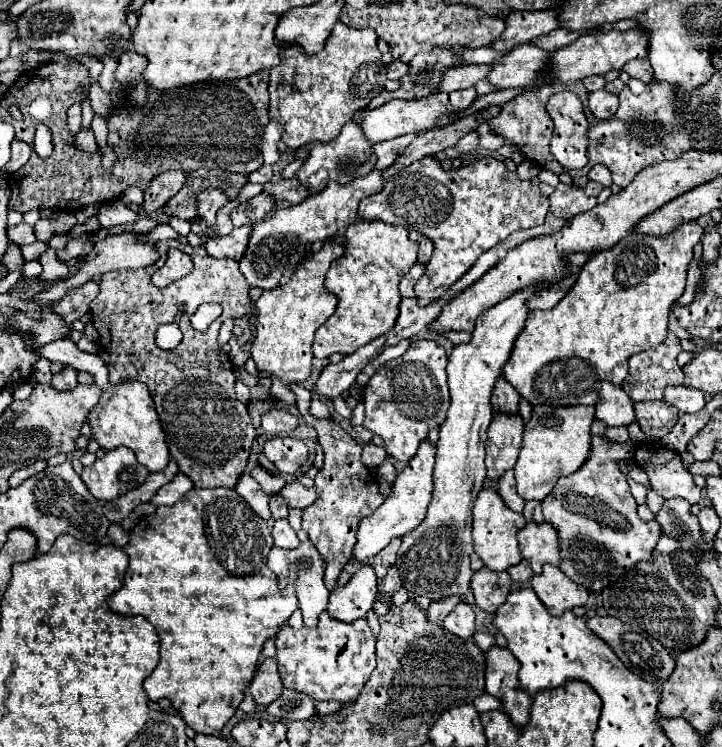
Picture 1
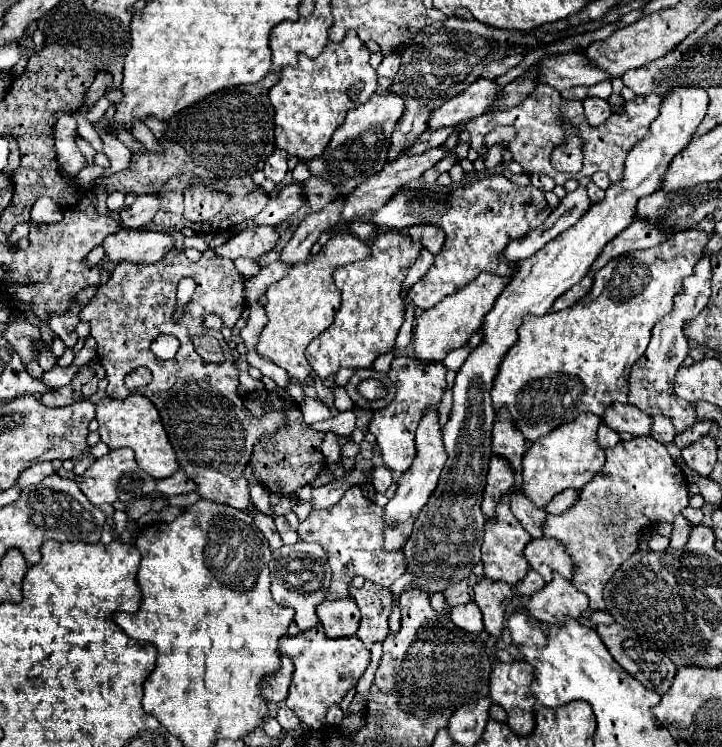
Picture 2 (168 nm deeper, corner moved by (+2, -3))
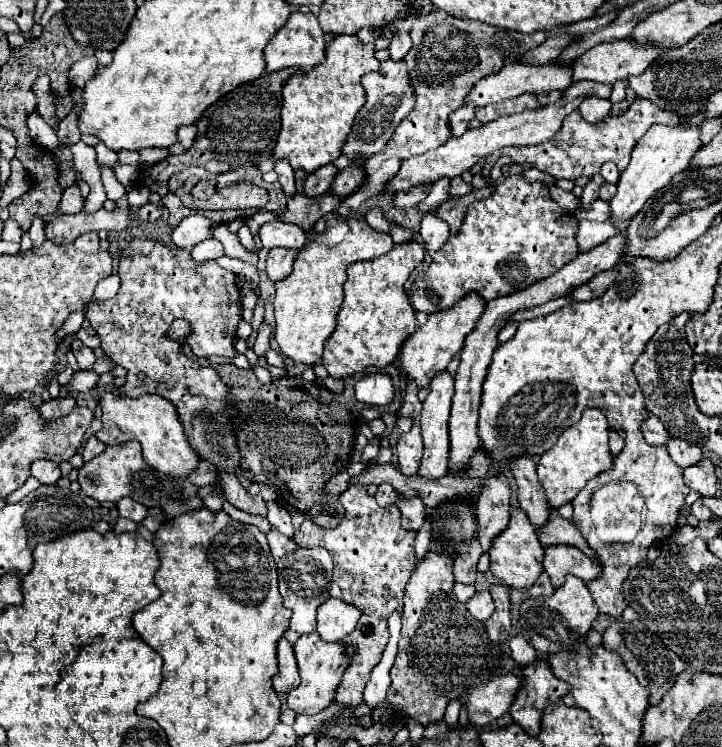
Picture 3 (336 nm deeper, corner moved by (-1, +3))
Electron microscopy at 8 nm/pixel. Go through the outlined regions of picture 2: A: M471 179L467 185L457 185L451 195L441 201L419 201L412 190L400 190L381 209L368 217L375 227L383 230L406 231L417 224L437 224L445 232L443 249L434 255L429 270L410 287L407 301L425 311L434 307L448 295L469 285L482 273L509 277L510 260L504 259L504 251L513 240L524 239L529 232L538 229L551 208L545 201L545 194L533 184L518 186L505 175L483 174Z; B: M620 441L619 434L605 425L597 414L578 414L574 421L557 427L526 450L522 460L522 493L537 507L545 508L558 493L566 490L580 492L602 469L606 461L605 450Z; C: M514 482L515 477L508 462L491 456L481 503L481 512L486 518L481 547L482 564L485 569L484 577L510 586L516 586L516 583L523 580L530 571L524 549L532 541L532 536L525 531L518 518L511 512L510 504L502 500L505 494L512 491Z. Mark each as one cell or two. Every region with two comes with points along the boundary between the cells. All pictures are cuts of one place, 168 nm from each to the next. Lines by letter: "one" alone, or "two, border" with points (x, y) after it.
A: one
B: two, border (603, 421), (597, 430), (597, 441), (604, 450)
C: two, border (502, 500), (495, 507), (495, 517), (486, 519)

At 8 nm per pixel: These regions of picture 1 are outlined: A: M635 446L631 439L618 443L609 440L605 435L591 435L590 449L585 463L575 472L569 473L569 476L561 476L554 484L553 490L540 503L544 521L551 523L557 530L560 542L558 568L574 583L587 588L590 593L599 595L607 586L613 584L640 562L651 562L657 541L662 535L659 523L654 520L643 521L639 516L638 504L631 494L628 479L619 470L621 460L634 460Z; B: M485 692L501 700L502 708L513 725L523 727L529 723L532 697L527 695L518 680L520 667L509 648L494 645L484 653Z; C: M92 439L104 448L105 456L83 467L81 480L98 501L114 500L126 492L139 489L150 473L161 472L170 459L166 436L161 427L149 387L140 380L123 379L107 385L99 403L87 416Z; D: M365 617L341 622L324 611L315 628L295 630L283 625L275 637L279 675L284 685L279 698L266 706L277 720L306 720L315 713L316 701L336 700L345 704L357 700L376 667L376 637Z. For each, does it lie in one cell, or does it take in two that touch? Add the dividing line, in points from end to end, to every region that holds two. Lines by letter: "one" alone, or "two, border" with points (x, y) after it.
A: one
B: one
C: two, border (107, 451), (119, 445), (125, 445), (150, 472)
D: two, border (284, 687), (293, 687), (316, 700)

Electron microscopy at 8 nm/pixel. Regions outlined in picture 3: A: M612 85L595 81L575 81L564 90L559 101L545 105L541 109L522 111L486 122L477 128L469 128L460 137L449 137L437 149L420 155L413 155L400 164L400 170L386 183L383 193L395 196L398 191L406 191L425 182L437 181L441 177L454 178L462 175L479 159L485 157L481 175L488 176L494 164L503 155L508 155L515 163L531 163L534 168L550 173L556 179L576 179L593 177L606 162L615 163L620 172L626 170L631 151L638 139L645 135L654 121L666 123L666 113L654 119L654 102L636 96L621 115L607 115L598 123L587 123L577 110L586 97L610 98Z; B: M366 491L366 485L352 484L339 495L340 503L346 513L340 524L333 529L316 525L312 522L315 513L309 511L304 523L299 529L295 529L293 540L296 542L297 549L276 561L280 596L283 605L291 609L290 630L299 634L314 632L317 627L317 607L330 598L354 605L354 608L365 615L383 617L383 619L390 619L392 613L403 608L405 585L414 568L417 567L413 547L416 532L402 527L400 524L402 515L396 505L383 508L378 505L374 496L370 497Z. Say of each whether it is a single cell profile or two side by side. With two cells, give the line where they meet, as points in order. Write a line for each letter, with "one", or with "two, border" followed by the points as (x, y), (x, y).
A: two, border (576, 110), (561, 121), (559, 128), (547, 140), (532, 145), (506, 145), (486, 158)
B: two, border (297, 548), (321, 545), (328, 551), (332, 559), (328, 588), (331, 597)

